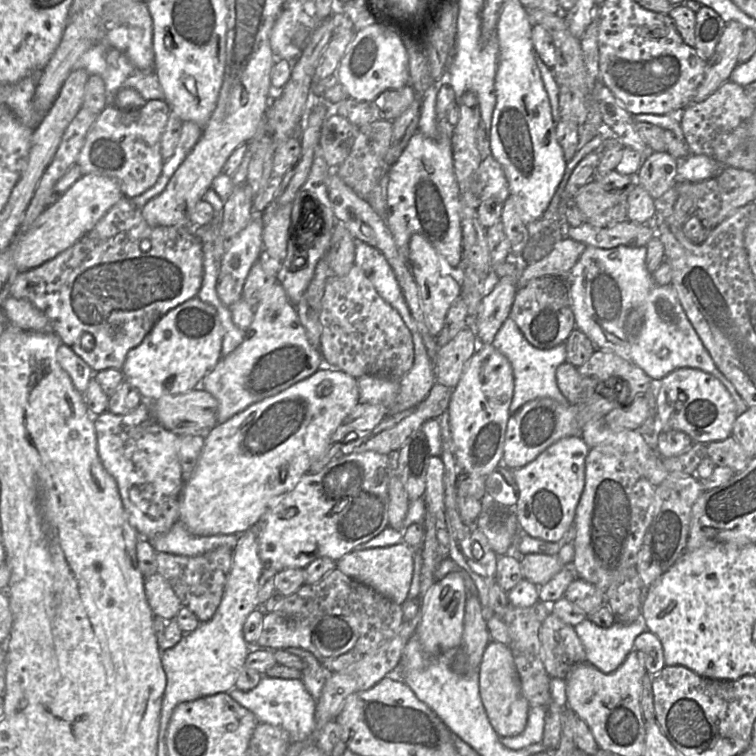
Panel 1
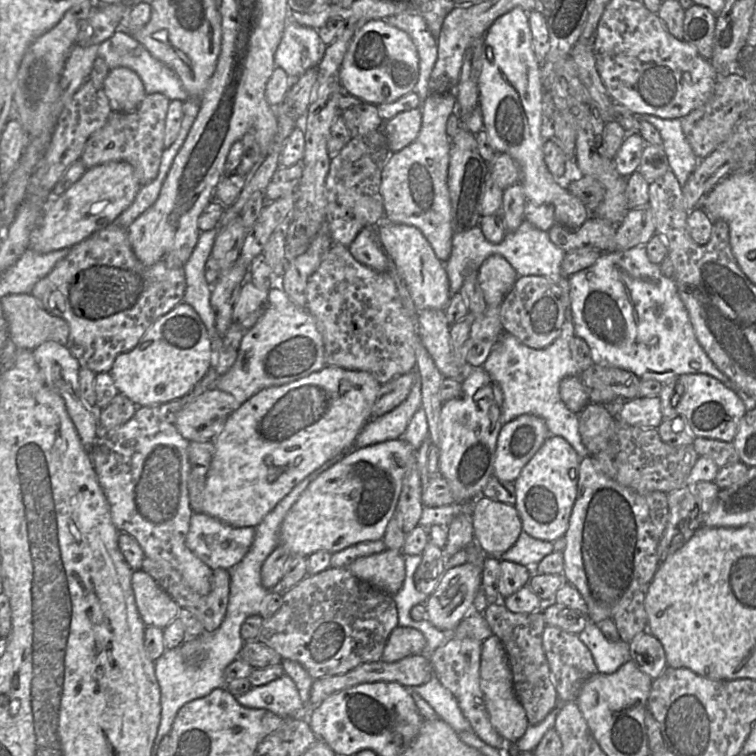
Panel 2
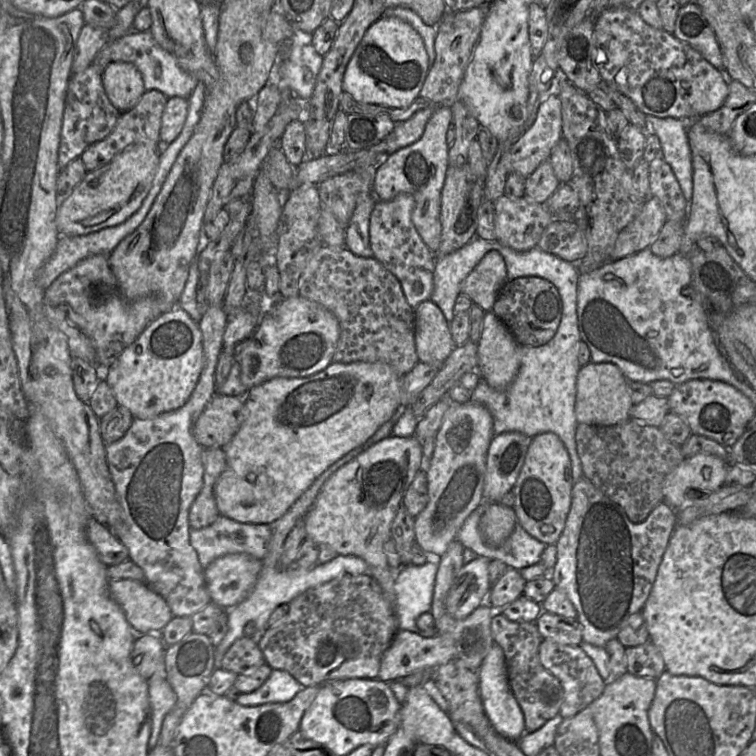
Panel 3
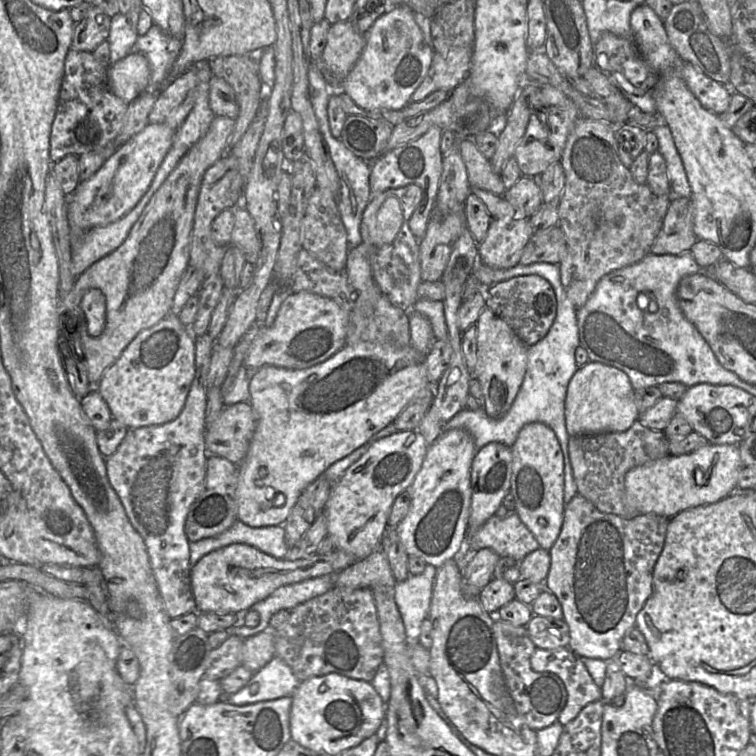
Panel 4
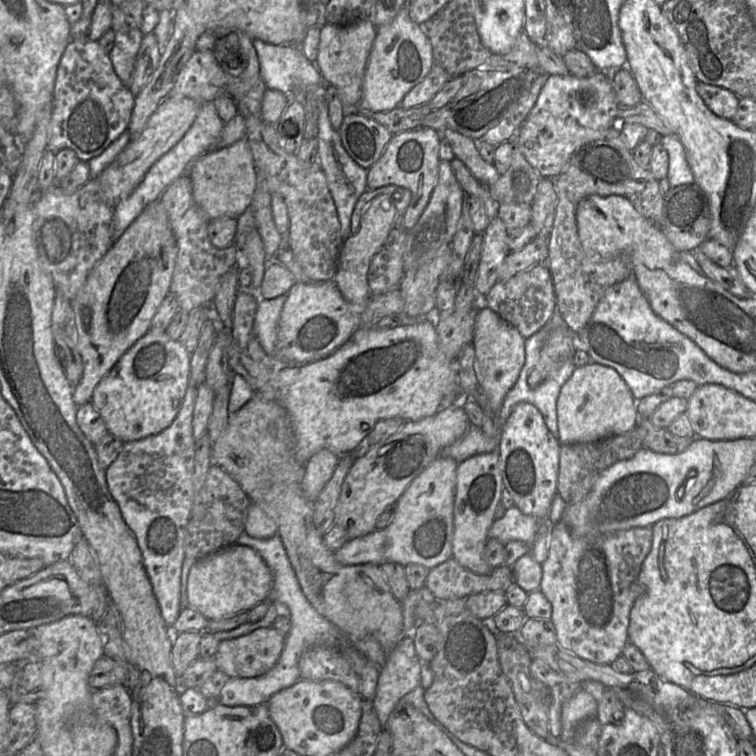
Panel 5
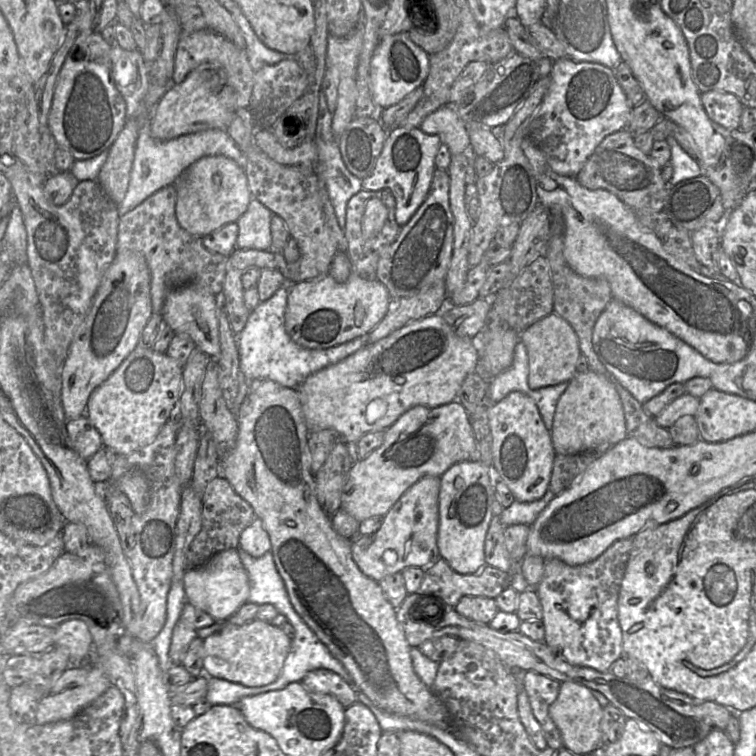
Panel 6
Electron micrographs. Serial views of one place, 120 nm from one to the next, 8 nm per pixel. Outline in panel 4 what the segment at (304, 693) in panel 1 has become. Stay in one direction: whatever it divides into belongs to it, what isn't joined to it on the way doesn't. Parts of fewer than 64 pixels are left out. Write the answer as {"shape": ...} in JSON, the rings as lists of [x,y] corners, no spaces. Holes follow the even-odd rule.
{"shape":[[[274,656],[252,675],[242,689],[231,694],[227,703],[246,705],[291,696],[298,683],[290,667],[281,658]]]}

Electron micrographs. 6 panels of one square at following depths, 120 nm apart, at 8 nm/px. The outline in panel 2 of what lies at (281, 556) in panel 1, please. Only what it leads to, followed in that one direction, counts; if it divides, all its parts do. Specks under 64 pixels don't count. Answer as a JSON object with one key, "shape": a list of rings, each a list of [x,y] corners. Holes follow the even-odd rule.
{"shape":[[[403,439],[352,449],[345,458],[312,481],[292,505],[281,524],[279,545],[292,555],[308,557],[317,551],[334,554],[361,542],[382,539],[395,514],[404,476],[415,462],[415,456],[416,449]]]}

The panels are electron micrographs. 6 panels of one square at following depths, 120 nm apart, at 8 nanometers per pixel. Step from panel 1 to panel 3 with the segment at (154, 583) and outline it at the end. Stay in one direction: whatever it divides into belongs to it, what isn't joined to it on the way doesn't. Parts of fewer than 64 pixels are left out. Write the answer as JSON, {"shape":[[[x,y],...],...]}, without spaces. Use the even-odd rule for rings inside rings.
{"shape":[[[110,580],[109,592],[122,608],[131,627],[138,633],[161,633],[174,617],[165,599],[145,582]]]}

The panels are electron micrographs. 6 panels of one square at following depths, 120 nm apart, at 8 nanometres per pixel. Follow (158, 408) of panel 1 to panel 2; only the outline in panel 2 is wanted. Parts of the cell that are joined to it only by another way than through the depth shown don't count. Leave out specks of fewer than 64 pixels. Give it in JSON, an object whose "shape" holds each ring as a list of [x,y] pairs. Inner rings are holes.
{"shape":[[[213,387],[177,413],[176,427],[189,442],[211,442],[241,405],[233,395]]]}

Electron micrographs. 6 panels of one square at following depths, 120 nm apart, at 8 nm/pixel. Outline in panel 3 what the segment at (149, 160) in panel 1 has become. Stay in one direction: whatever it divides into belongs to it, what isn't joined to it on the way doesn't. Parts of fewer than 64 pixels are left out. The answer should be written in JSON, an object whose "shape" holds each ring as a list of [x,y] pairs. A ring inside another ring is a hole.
{"shape":[[[146,90],[135,106],[120,114],[114,128],[108,136],[91,144],[81,154],[80,157],[86,171],[93,171],[104,166],[113,157],[133,144],[160,143],[161,116],[166,102],[167,97],[159,90]]]}

